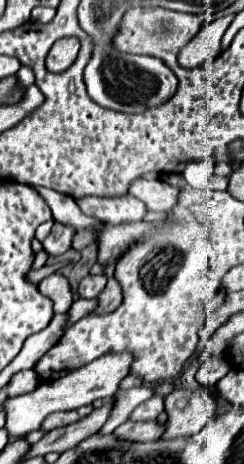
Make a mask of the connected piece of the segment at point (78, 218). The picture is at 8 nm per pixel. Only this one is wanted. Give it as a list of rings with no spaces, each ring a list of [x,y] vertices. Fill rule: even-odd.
[[[33,186],[33,190],[37,190],[43,196],[43,200],[49,204],[49,208],[53,212],[53,218],[57,222],[71,224],[71,226],[75,226],[75,230],[81,230],[81,228],[99,224],[99,220],[95,220],[91,216],[85,216],[79,210],[79,206],[75,204],[73,198],[69,198],[65,194],[59,194],[59,192],[53,192],[49,188],[41,188],[41,186]]]

